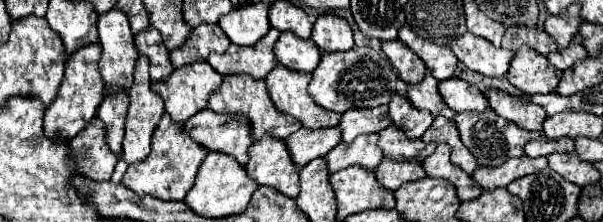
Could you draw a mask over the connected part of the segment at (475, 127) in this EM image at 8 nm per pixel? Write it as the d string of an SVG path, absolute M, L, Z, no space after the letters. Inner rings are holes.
M490 108L484 112L456 114L454 122L456 122L462 144L474 154L474 158L478 160L478 166L500 166L502 162L506 162L506 158L520 158L524 156L524 146L530 140L542 138L542 132L526 132L516 124L504 118L498 118L498 114L494 114Z

